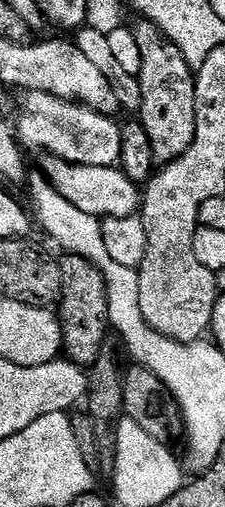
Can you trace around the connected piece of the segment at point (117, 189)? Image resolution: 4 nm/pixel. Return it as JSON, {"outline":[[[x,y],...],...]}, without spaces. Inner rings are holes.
{"outline":[[[45,156],[43,176],[78,211],[86,211],[86,215],[94,215],[101,219],[105,217],[134,217],[142,205],[141,186],[134,184],[119,167],[90,167],[89,165],[75,165],[63,161],[60,157]]]}

